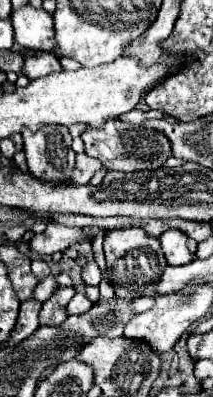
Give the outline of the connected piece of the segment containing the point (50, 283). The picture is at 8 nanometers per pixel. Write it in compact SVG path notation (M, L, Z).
M50 275L50 277L46 277L44 281L40 281L38 285L36 285L36 289L34 289L34 299L36 301L40 301L40 303L44 303L48 297L50 297L50 293L54 293L54 289L56 289L56 277L54 275Z

